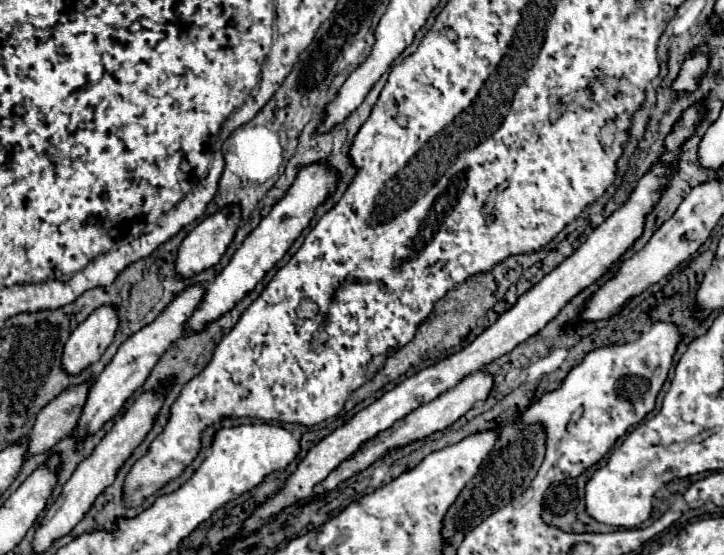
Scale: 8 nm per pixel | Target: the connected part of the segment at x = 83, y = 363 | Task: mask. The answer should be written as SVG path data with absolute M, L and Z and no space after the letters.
M113 306L97 308L83 324L79 324L65 348L63 348L63 370L71 376L81 374L87 366L97 362L107 346L113 342L117 330L117 312Z

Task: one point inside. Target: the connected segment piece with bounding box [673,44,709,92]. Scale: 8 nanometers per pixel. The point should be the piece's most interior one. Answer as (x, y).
(694, 68)

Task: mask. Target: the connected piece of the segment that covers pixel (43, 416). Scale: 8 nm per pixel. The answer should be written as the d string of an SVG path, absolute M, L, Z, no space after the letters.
M91 382L65 390L39 412L33 430L27 436L27 456L49 452L59 440L69 436L81 416Z

